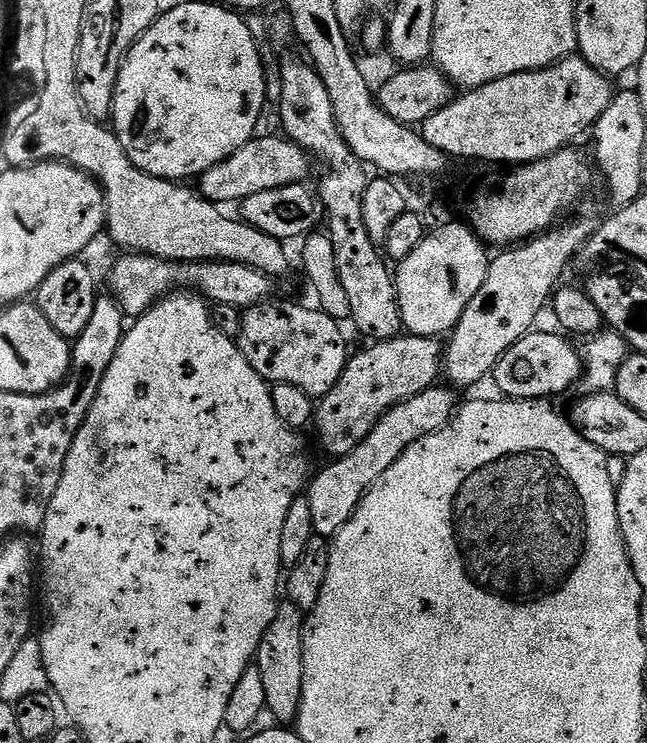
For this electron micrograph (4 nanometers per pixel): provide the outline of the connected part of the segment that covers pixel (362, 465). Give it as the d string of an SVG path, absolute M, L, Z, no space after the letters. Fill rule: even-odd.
M440 387L427 388L422 390L422 394L414 394L414 398L406 398L406 402L398 402L398 406L382 414L374 430L370 430L370 434L366 434L362 442L358 442L358 446L349 456L333 459L328 462L332 464L326 465L317 476L315 473L311 477L306 498L310 502L310 512L314 517L315 535L325 538L335 536L338 530L342 530L342 526L346 526L346 522L350 522L354 510L368 493L371 484L378 482L378 478L382 478L382 474L386 474L386 470L390 470L390 466L398 462L403 452L414 446L414 442L452 423L458 407L455 396L457 393L451 387Z

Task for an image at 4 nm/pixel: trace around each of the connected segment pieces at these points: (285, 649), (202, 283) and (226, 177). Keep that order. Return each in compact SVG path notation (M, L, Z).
M287 602L281 603L274 614L274 622L270 622L270 630L262 638L256 651L254 666L258 674L262 674L262 683L266 685L266 709L277 725L292 726L296 723L296 715L302 706L302 682L304 681L304 634L306 631L306 616L298 606Z
M124 254L120 261L112 268L112 277L108 284L111 295L115 296L116 301L120 303L120 309L123 310L125 317L135 318L149 312L153 304L166 296L172 295L177 291L178 286L184 290L195 290L205 300L213 305L229 304L241 310L252 308L256 304L261 304L263 300L273 299L272 284L273 277L267 276L265 272L254 270L245 264L225 264L223 262L176 262L163 260L157 256L145 256L143 254Z
M257 135L246 146L242 146L230 158L218 162L206 170L198 180L198 191L205 200L217 206L235 205L250 198L250 194L262 194L262 190L278 190L282 186L305 183L310 157L304 149L283 135Z

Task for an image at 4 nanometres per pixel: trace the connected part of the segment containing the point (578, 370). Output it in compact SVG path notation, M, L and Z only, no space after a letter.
M533 330L510 346L496 363L494 381L501 397L513 400L543 400L556 398L559 392L572 388L582 376L582 352L575 348L567 335L556 332Z

